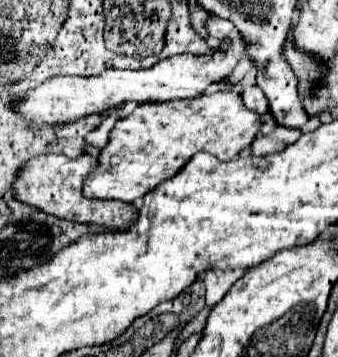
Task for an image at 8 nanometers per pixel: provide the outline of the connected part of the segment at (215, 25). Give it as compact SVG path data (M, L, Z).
M211 17L209 21L207 21L207 31L209 31L209 35L213 35L213 37L217 37L217 39L225 39L225 37L229 37L231 35L231 31L235 29L235 25L231 23L231 21L227 21L227 19L221 19L221 17Z

